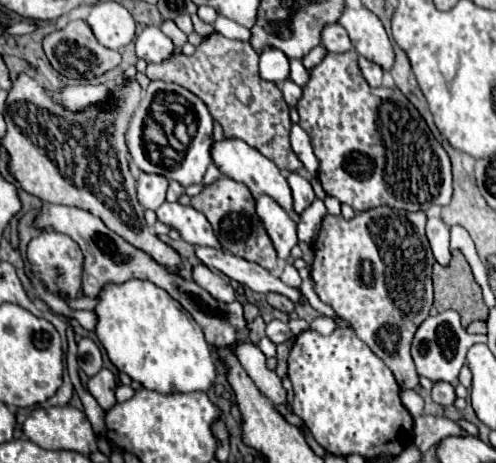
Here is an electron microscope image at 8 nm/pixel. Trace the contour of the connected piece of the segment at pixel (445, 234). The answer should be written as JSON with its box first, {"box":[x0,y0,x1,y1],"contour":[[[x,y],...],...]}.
{"box":[425,217,451,265],"contour":[[[429,217],[425,231],[427,231],[427,239],[429,239],[429,245],[433,249],[435,259],[441,265],[447,265],[449,257],[451,257],[451,251],[449,251],[449,227],[443,223],[443,219]]]}

